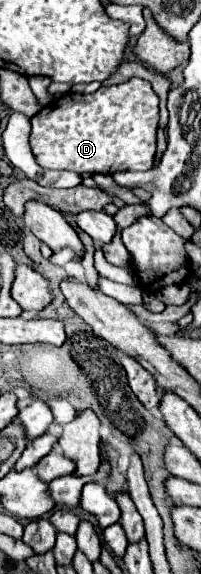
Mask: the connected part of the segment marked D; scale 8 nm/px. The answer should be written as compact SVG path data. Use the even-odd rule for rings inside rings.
M130 78L116 86L100 86L94 94L68 92L32 118L30 146L40 166L88 174L150 170L156 152L158 96L150 82Z

